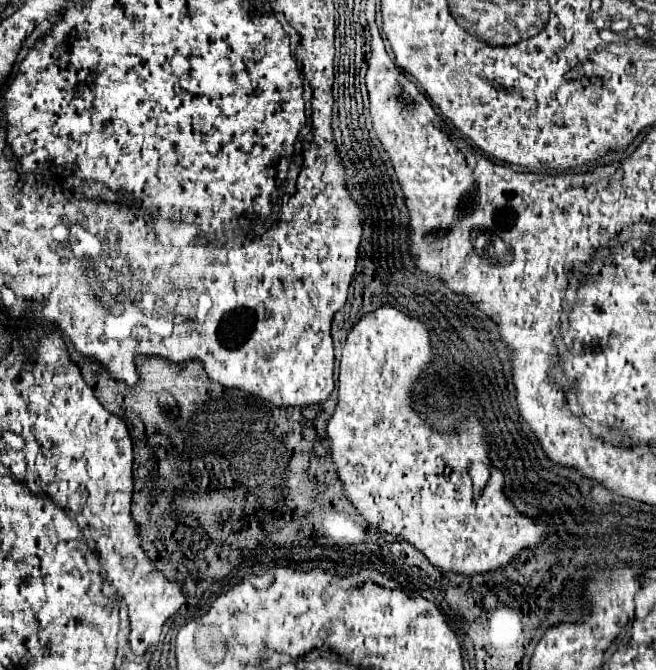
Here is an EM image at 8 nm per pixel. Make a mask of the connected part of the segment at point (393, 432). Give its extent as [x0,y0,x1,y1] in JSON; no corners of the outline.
[327,305,547,577]

